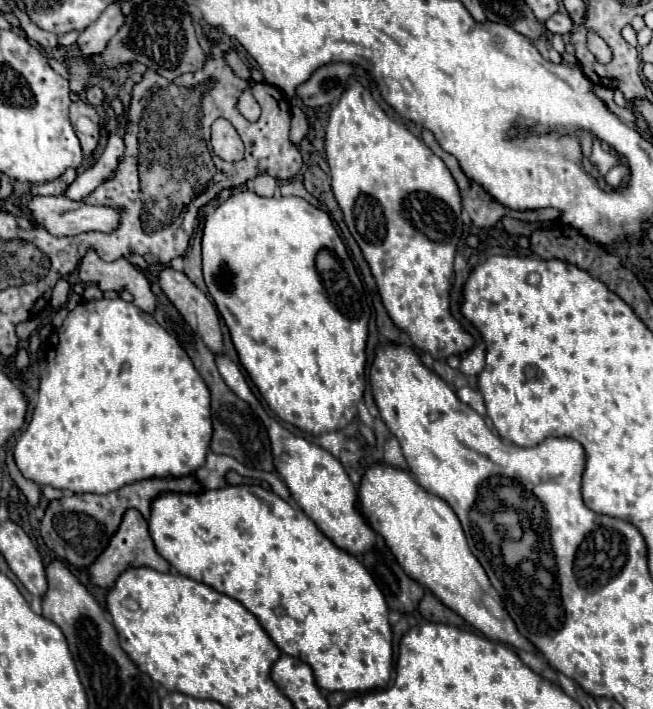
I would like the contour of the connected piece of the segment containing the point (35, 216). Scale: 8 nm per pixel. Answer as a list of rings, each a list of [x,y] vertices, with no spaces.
[[[65,195],[57,197],[35,197],[27,205],[31,213],[31,221],[35,227],[47,229],[55,237],[65,237],[65,235],[79,235],[83,231],[115,231],[119,225],[119,211],[111,207],[93,207],[85,205],[81,201],[71,201]]]

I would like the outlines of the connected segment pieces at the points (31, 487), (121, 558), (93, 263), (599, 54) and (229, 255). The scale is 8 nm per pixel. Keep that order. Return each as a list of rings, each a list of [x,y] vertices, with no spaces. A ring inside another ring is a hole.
[[[5,451],[5,465],[7,465],[7,471],[9,471],[11,479],[15,481],[15,485],[17,485],[17,487],[21,489],[21,493],[27,497],[27,503],[29,503],[33,509],[37,509],[37,507],[39,507],[39,497],[41,497],[39,485],[33,483],[33,481],[29,481],[29,479],[25,479],[25,477],[21,475],[21,471],[17,469],[17,465],[15,465],[15,461],[13,461],[11,451]]]
[[[129,509],[125,513],[125,517],[119,525],[119,531],[115,531],[115,535],[111,537],[111,543],[103,549],[99,559],[95,559],[95,563],[91,563],[91,567],[87,567],[87,573],[89,573],[89,579],[93,585],[109,589],[109,587],[113,587],[119,573],[129,567],[151,567],[161,573],[167,573],[171,569],[171,565],[155,551],[155,545],[151,541],[149,529],[147,529],[147,521],[141,517],[141,513],[137,509]]]
[[[91,249],[79,265],[79,277],[81,281],[97,283],[101,291],[127,289],[133,295],[133,303],[147,313],[155,313],[157,309],[157,295],[151,291],[149,279],[127,259],[107,263]]]
[[[587,31],[587,47],[595,55],[595,59],[599,59],[599,63],[611,61],[611,49],[607,47],[607,43],[603,43],[603,39],[599,39],[599,35],[591,35],[591,31]]]
[[[237,191],[227,201],[223,201],[211,215],[207,215],[201,247],[203,247],[205,285],[217,305],[217,311],[221,313],[221,317],[229,329],[229,335],[239,353],[241,365],[249,373],[251,381],[259,389],[259,393],[265,399],[265,403],[269,405],[269,409],[279,419],[283,419],[307,433],[313,433],[313,435],[329,433],[329,431],[337,431],[337,429],[345,427],[357,415],[357,403],[365,391],[365,345],[367,345],[367,323],[371,317],[371,307],[367,303],[367,293],[355,271],[355,265],[353,265],[343,241],[339,239],[329,215],[325,211],[313,207],[311,203],[303,201],[301,197],[261,197],[253,191]]]

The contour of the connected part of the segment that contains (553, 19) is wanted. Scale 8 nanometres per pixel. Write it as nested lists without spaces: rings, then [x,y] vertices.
[[[555,13],[555,15],[551,15],[551,17],[545,21],[545,27],[547,27],[551,33],[559,33],[559,35],[563,35],[563,33],[573,31],[573,21],[571,21],[569,15]]]

